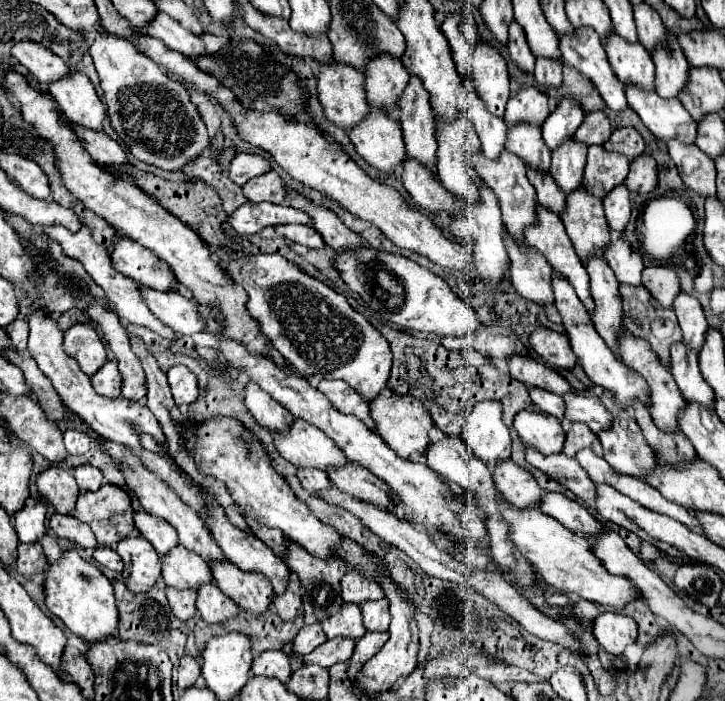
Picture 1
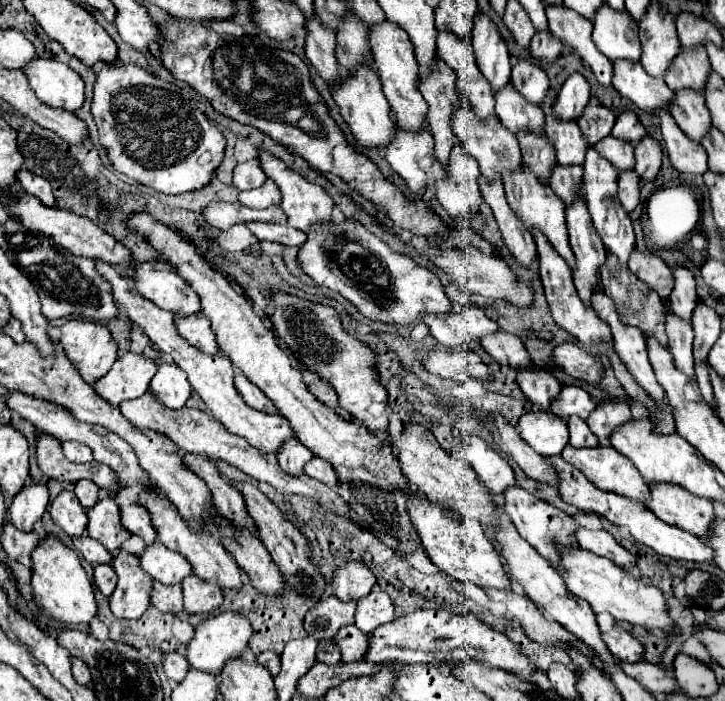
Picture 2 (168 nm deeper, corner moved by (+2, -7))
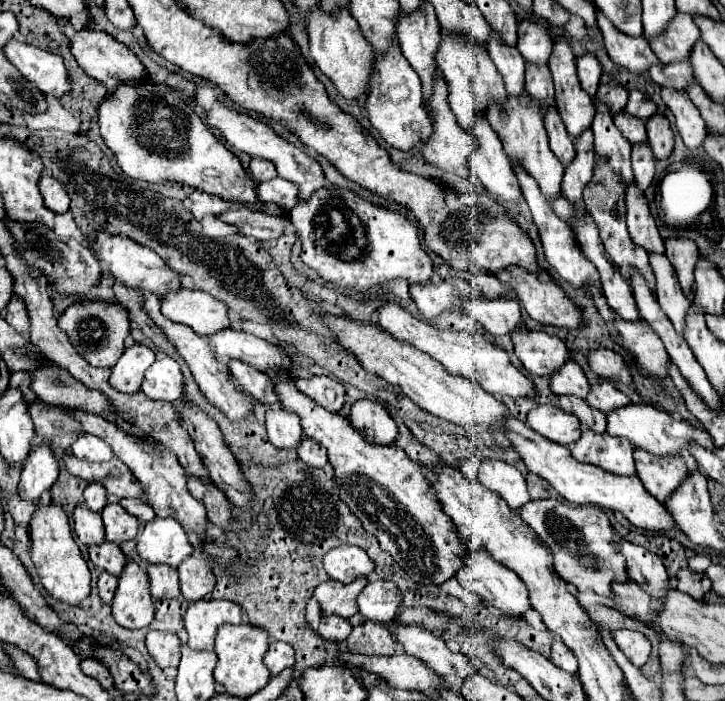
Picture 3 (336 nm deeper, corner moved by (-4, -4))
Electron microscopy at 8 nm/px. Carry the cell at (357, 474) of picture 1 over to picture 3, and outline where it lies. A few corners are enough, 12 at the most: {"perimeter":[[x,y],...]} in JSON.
{"perimeter":[[310,437],[298,443],[298,457],[306,465],[324,467],[326,449]]}

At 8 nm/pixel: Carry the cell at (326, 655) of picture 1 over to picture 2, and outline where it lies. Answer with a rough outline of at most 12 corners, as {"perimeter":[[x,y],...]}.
{"perimeter":[[348,626],[332,638],[342,662],[358,662],[368,636]]}

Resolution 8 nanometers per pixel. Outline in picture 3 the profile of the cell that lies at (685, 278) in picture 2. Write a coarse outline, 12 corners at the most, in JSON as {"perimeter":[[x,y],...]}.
{"perimeter":[[664,239],[666,257],[678,273],[682,291],[690,295],[696,243],[690,239]]}

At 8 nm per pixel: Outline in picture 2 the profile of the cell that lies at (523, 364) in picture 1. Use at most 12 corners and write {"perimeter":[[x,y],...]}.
{"perimeter":[[500,330],[480,344],[502,366],[534,370],[524,344]]}

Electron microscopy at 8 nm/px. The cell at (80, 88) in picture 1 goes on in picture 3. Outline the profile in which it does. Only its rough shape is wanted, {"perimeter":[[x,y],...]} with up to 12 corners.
{"perimeter":[[10,39],[2,53],[36,89],[70,91],[62,57]]}

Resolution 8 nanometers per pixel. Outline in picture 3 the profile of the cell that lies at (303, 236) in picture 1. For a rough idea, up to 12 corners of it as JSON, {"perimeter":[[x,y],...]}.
{"perimeter":[[250,209],[220,213],[238,233],[258,241],[280,237],[290,223]]}

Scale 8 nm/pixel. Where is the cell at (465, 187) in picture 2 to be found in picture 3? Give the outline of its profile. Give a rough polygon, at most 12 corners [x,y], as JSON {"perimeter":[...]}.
{"perimeter":[[434,75],[424,103],[432,135],[420,145],[428,163],[470,177],[470,133],[448,105],[448,85]]}

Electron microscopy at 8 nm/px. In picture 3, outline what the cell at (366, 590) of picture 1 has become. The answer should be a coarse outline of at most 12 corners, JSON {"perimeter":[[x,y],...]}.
{"perimeter":[[342,545],[322,559],[336,581],[374,577],[374,563],[360,547]]}

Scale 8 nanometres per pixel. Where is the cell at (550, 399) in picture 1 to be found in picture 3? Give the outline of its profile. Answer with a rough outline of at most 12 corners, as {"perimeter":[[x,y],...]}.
{"perimeter":[[524,327],[514,353],[532,375],[552,375],[568,359],[564,341]]}

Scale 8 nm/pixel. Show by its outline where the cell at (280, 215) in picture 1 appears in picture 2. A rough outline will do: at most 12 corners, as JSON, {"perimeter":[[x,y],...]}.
{"perimeter":[[212,202],[204,218],[218,230],[234,224],[284,224],[280,206],[248,210],[242,204]]}

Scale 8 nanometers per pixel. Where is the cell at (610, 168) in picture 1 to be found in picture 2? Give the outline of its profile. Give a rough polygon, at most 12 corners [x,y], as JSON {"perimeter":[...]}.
{"perimeter":[[606,136],[594,150],[618,172],[634,168],[634,146]]}

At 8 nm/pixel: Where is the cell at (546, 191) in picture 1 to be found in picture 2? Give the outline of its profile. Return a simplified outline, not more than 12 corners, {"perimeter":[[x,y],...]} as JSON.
{"perimeter":[[518,136],[524,166],[548,184],[556,158],[546,136]]}

